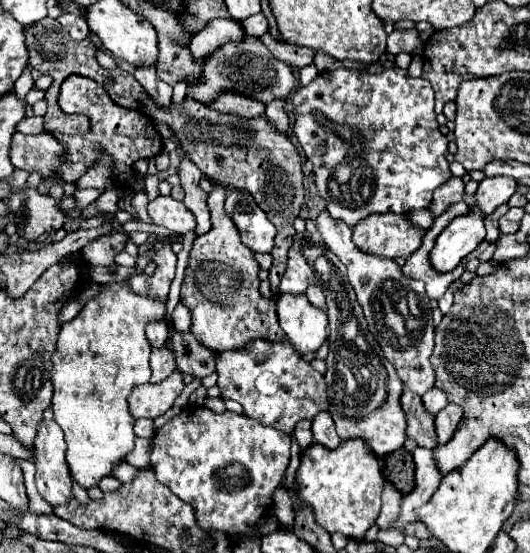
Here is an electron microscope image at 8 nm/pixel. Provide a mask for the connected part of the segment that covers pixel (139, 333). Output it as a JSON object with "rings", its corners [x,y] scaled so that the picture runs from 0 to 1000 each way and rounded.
{"rings":[[[217,508],[191,515],[187,530],[168,541],[149,570],[115,588],[108,631],[100,638],[100,671],[96,689],[104,700],[100,711],[100,747],[108,769],[123,783],[126,797],[126,837],[138,866],[168,884],[187,873],[198,859],[209,859],[213,844],[236,830],[243,816],[251,816],[251,765],[255,758],[243,747],[243,714],[251,700],[270,696],[285,682],[281,667],[281,638],[285,624],[274,609],[274,588],[285,580],[311,577],[311,544],[289,537],[266,537],[247,526],[240,508]]]}

